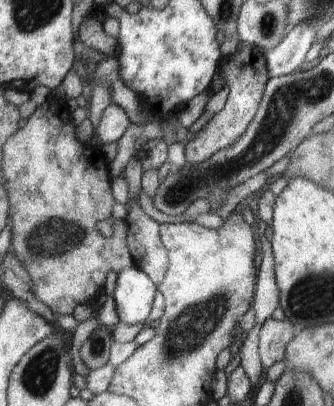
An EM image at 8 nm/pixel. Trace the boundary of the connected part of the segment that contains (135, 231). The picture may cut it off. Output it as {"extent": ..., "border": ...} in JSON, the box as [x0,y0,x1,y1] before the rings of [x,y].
{"extent":[124,205,169,285],"border":[[[139,205],[128,207],[124,218],[128,222],[126,237],[133,264],[154,282],[160,285],[165,278],[169,257],[160,237],[160,224],[150,219]]]}

